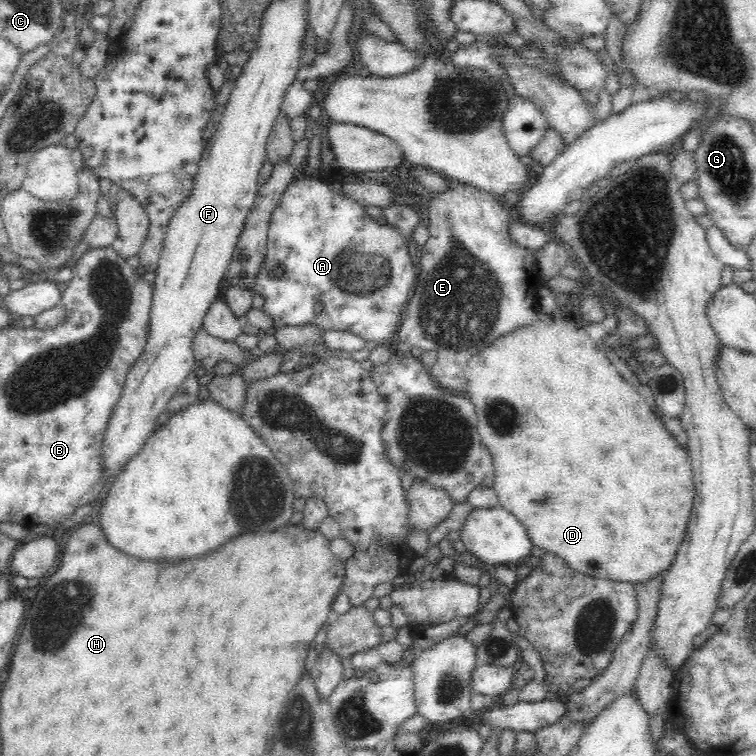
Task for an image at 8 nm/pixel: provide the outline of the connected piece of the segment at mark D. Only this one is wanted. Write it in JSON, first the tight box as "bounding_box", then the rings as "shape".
{"bounding_box":[464,313,696,586],"shape":[[[561,313],[544,322],[538,319],[530,326],[498,338],[492,346],[485,346],[468,359],[467,365],[465,377],[468,384],[464,394],[474,403],[478,434],[493,458],[495,477],[491,487],[496,492],[499,507],[508,510],[524,526],[532,546],[562,558],[571,570],[600,580],[628,582],[636,586],[654,577],[663,577],[670,570],[679,546],[684,542],[694,509],[696,486],[687,449],[678,443],[663,421],[656,419],[657,415],[654,415],[642,395],[618,373],[605,352],[598,349],[597,343],[586,335],[582,324],[571,315]]]}

